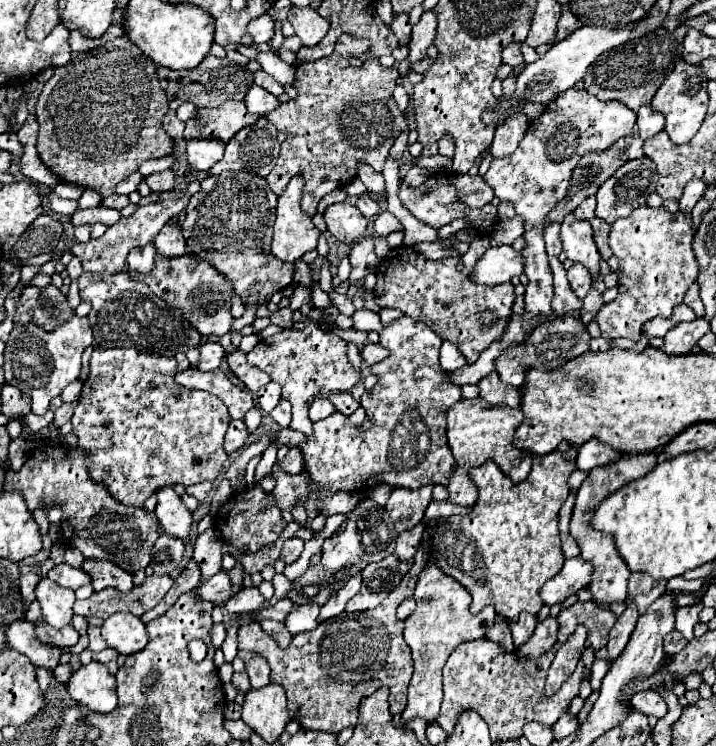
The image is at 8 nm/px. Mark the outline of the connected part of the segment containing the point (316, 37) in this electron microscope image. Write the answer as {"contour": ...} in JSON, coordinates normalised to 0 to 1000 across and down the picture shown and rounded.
{"contour":[[[408,8],[402,16],[402,27],[411,35],[413,46],[422,51],[425,62],[441,62],[461,38],[461,29],[436,11]]]}

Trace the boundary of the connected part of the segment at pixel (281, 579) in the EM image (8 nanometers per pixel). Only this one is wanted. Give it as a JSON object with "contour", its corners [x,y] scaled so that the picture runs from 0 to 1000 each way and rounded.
{"contour":[[[385,769],[383,777],[380,777],[380,783],[383,783],[383,799],[385,802],[399,802],[399,796],[405,794],[405,783],[408,780],[397,769]]]}

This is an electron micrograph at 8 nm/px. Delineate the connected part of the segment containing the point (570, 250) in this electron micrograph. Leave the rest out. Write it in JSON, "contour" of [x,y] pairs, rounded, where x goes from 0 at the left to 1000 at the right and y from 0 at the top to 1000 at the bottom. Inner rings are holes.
{"contour":[[[793,287],[782,300],[782,316],[792,346],[816,354],[827,375],[838,373],[838,340],[827,319],[824,300],[816,295],[804,295],[799,287]]]}

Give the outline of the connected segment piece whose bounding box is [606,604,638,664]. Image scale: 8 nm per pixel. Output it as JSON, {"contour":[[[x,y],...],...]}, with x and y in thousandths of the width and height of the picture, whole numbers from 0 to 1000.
{"contour":[[[880,810],[880,812],[872,818],[872,823],[860,831],[858,842],[852,845],[849,863],[846,863],[849,879],[852,879],[852,882],[849,882],[849,890],[855,890],[855,887],[869,877],[869,871],[874,869],[874,863],[877,863],[877,858],[880,858],[880,850],[883,850],[885,842],[888,842],[888,831],[891,831],[891,818],[888,818],[885,810]]]}

